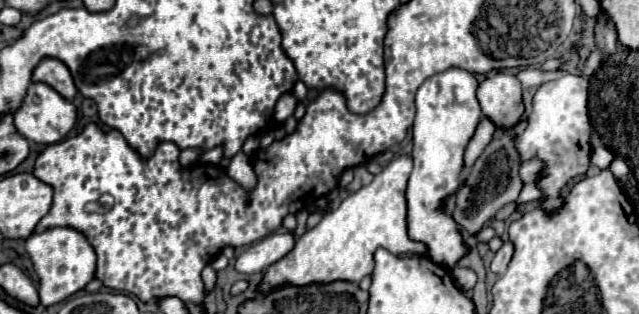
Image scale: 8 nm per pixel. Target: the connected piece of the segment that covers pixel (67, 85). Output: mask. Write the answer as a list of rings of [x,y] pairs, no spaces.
[[[45,57],[39,61],[39,65],[33,71],[33,81],[47,81],[47,85],[51,85],[65,99],[73,99],[77,93],[67,65],[53,57]]]

